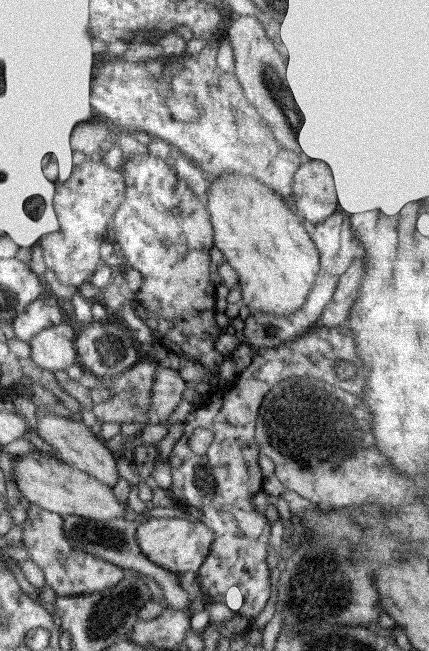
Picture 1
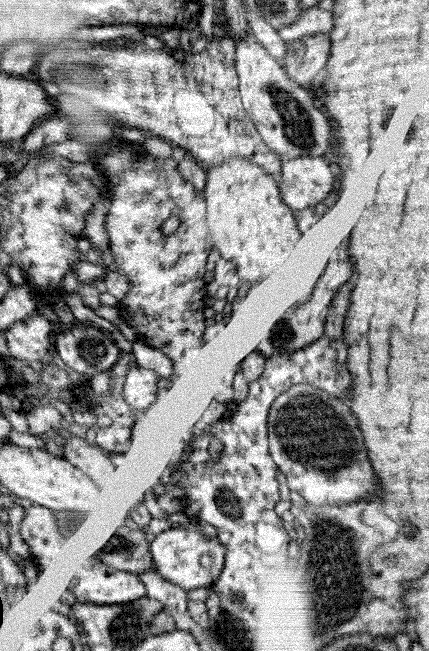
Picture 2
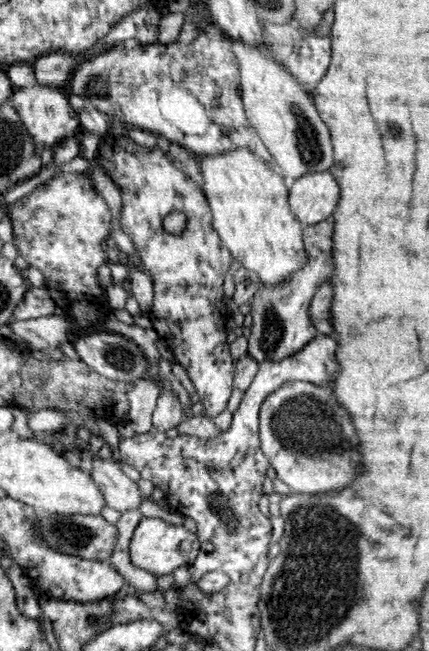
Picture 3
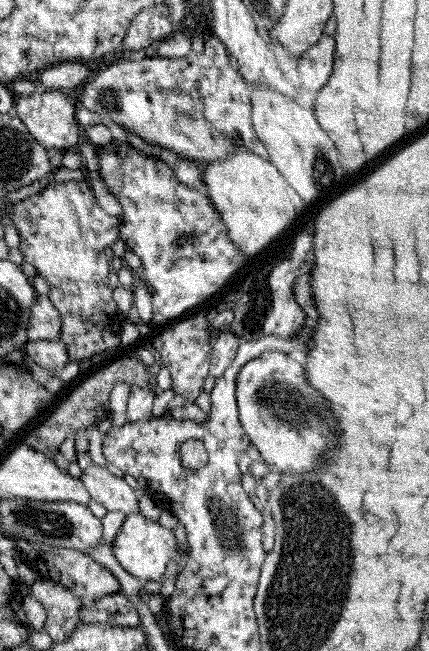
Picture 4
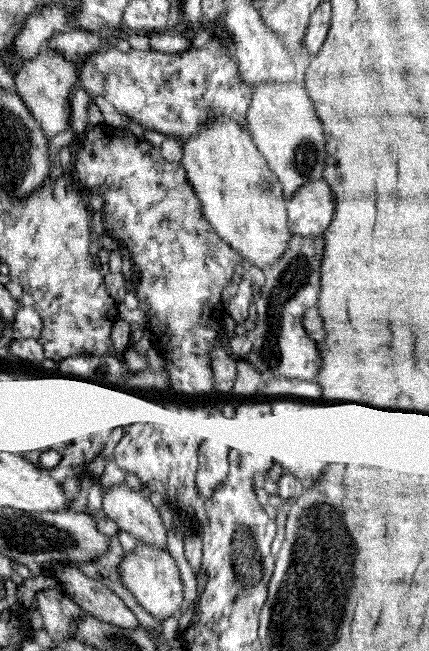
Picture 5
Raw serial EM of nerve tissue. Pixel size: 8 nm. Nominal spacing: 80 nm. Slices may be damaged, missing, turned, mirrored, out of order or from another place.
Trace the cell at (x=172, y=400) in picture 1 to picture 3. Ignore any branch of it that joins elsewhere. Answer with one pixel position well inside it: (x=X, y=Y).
(x=169, y=412)

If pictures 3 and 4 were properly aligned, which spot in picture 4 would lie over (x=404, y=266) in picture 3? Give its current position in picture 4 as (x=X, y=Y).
(x=391, y=260)

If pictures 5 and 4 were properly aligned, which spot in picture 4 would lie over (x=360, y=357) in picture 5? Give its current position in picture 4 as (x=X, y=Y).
(x=347, y=347)

